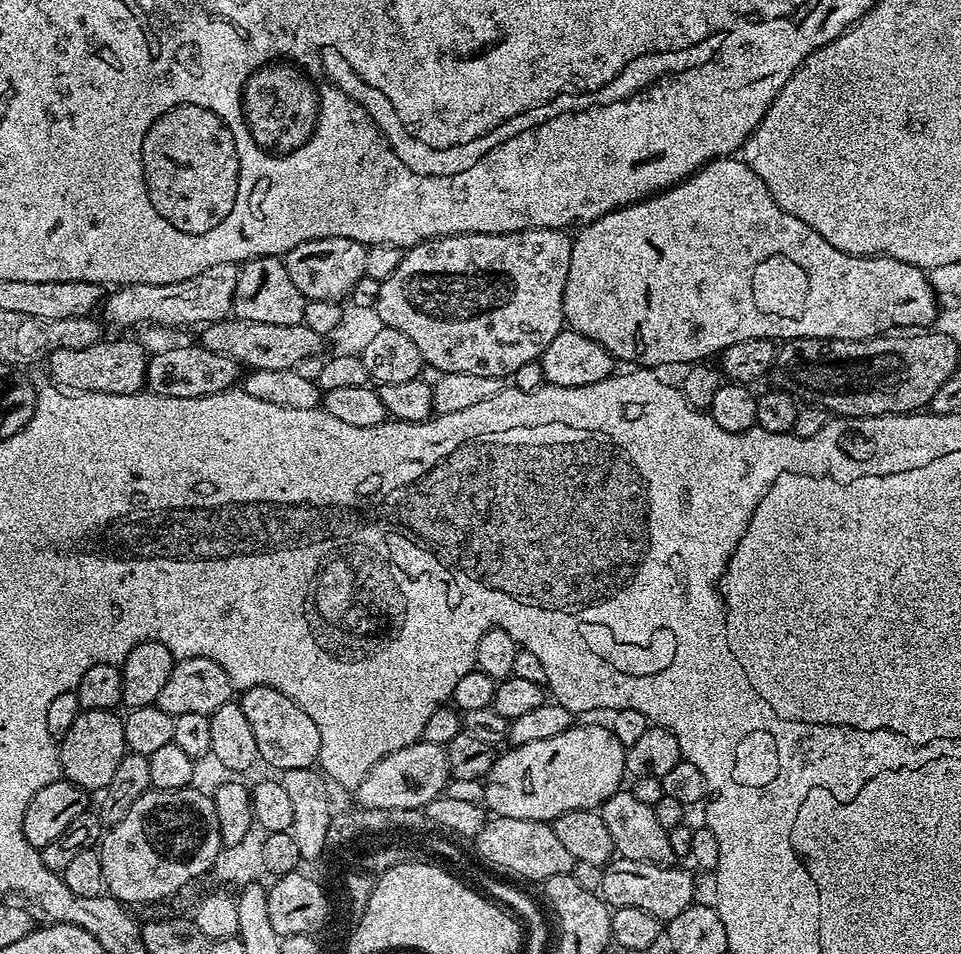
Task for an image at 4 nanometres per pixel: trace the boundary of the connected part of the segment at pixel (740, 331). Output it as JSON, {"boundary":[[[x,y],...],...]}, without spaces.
{"boundary":[[[717,158],[711,160],[709,164],[699,168],[693,176],[688,176],[672,188],[668,188],[665,192],[657,192],[655,196],[647,196],[645,200],[639,200],[637,204],[628,204],[625,208],[619,208],[613,212],[607,212],[602,218],[598,218],[594,222],[583,225],[575,233],[572,241],[572,253],[570,254],[570,274],[566,274],[566,290],[564,291],[564,319],[567,327],[573,332],[581,332],[586,334],[586,338],[594,338],[594,342],[598,342],[605,350],[612,355],[612,359],[617,362],[623,362],[628,366],[639,366],[649,370],[661,370],[667,364],[684,364],[683,366],[691,366],[697,362],[707,361],[709,358],[715,357],[721,352],[725,352],[730,346],[734,346],[734,342],[746,342],[747,340],[757,340],[758,338],[766,338],[783,342],[785,340],[801,340],[802,338],[822,338],[823,340],[870,340],[873,336],[883,336],[891,333],[893,330],[924,330],[929,327],[937,319],[938,303],[935,292],[931,288],[929,273],[921,268],[915,268],[906,262],[898,261],[895,257],[883,255],[878,256],[851,256],[842,250],[838,250],[834,246],[830,246],[830,242],[826,242],[826,238],[822,238],[822,234],[818,234],[818,230],[814,230],[810,226],[806,226],[806,222],[802,222],[802,218],[794,218],[794,214],[786,214],[786,210],[782,210],[782,206],[778,206],[778,202],[774,202],[774,198],[770,194],[770,190],[766,190],[766,182],[762,182],[762,178],[758,178],[758,174],[754,174],[754,170],[750,170],[750,166],[744,163],[740,158]]]}

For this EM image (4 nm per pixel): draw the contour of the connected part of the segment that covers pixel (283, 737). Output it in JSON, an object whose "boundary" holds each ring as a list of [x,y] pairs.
{"boundary":[[[254,686],[245,688],[239,693],[238,702],[242,706],[242,714],[250,721],[250,730],[254,734],[254,743],[258,746],[258,757],[281,773],[286,770],[302,770],[313,767],[320,758],[320,739],[318,726],[314,726],[314,718],[298,706],[298,702],[290,702],[282,690],[274,690],[270,686]]]}

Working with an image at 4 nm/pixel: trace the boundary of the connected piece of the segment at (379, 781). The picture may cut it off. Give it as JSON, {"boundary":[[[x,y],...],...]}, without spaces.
{"boundary":[[[421,738],[416,743],[408,744],[402,750],[394,750],[379,760],[354,789],[357,800],[355,803],[361,808],[374,810],[422,810],[435,796],[441,795],[447,789],[451,775],[447,747],[426,742]]]}

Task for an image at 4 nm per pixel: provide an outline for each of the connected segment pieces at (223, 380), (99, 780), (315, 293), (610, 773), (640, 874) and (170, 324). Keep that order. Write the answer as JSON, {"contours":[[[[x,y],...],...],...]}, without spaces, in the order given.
{"contours":[[[[196,342],[180,344],[153,356],[151,353],[146,360],[146,388],[156,396],[198,398],[227,392],[237,387],[241,376],[242,365],[237,360],[226,354],[214,354],[214,350],[206,350]]],[[[81,710],[74,718],[74,726],[66,730],[59,741],[60,770],[63,779],[84,789],[89,794],[99,793],[114,778],[118,762],[122,762],[124,746],[124,721],[115,711]]],[[[318,238],[310,242],[302,242],[285,252],[282,259],[286,266],[286,274],[294,281],[294,286],[304,296],[305,301],[330,300],[343,301],[351,297],[355,284],[362,279],[366,270],[366,254],[368,248],[350,238]]],[[[573,723],[570,730],[558,734],[555,738],[546,738],[542,742],[526,742],[501,751],[497,755],[494,766],[483,781],[483,803],[492,816],[506,818],[526,818],[551,822],[570,810],[596,810],[614,793],[621,791],[624,771],[624,753],[626,749],[618,738],[614,738],[611,727],[600,724]]],[[[613,859],[604,868],[602,886],[598,895],[609,909],[634,906],[634,910],[646,910],[646,914],[654,914],[654,918],[658,918],[661,922],[673,920],[697,899],[695,878],[686,869],[680,867],[663,868],[646,862]]],[[[219,264],[194,278],[165,284],[125,284],[107,293],[102,313],[120,328],[135,324],[157,324],[160,328],[184,328],[187,324],[203,326],[232,316],[232,303],[238,286],[241,265]]]]}

